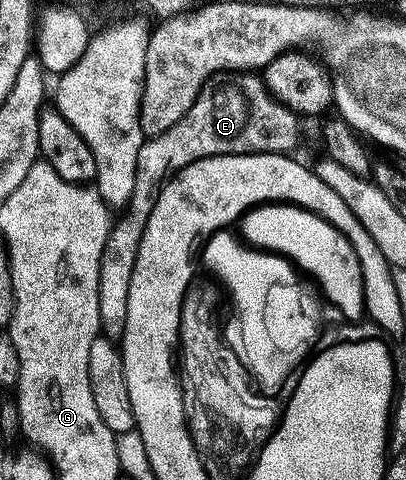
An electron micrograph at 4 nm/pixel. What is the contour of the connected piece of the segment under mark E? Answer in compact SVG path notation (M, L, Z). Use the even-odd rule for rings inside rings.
M226 73L215 78L198 96L188 113L172 129L147 138L138 151L136 187L130 206L125 208L122 220L117 220L110 232L110 239L102 254L100 265L100 317L107 339L121 340L126 331L128 297L132 293L132 277L136 273L136 261L142 238L152 209L158 200L158 192L174 176L205 159L225 155L290 155L302 139L299 116L289 107L278 102L269 87L254 73ZM110 302L118 303L118 315L110 308Z

